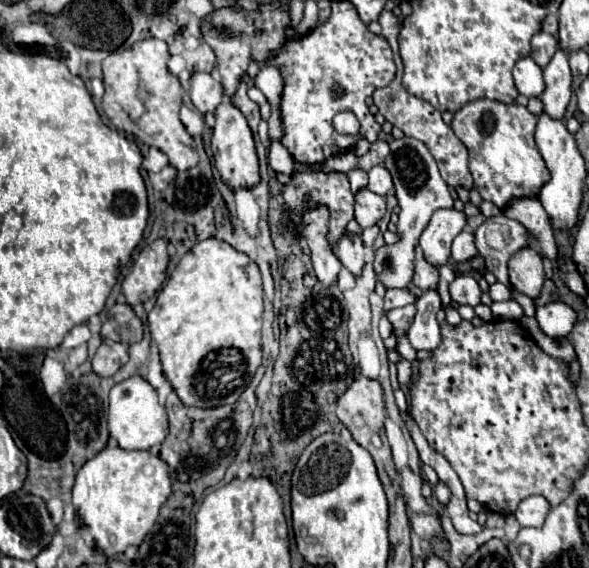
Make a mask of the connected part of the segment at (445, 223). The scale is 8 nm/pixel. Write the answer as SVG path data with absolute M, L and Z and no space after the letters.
M437 210L433 214L429 226L419 238L419 246L423 250L425 260L431 266L443 266L449 260L451 254L451 242L453 238L465 228L467 218L459 210Z

